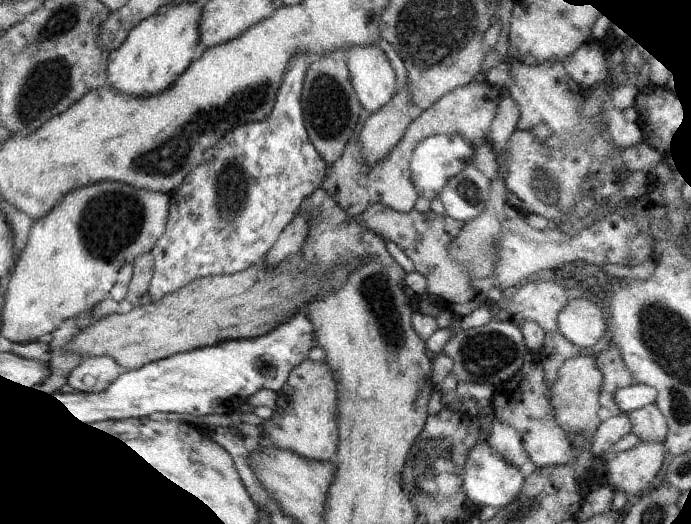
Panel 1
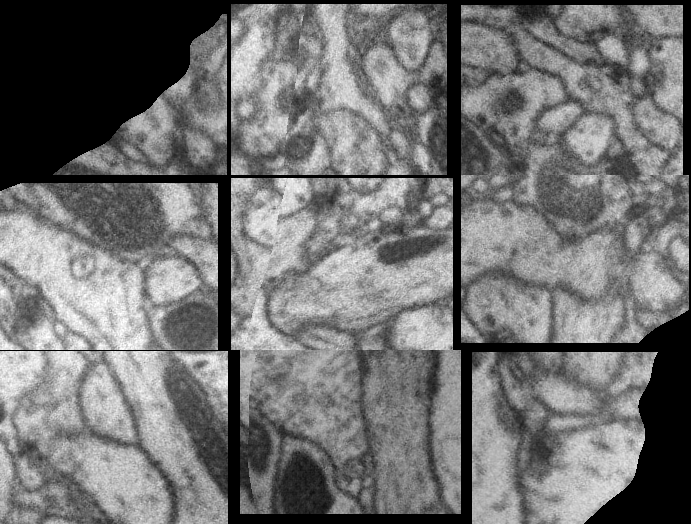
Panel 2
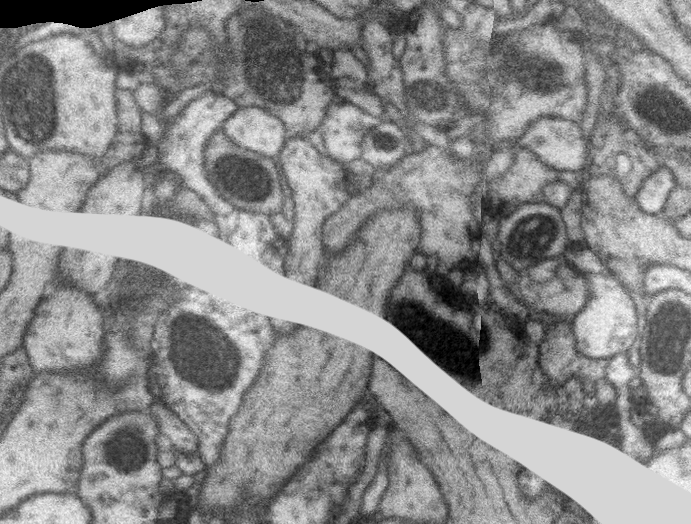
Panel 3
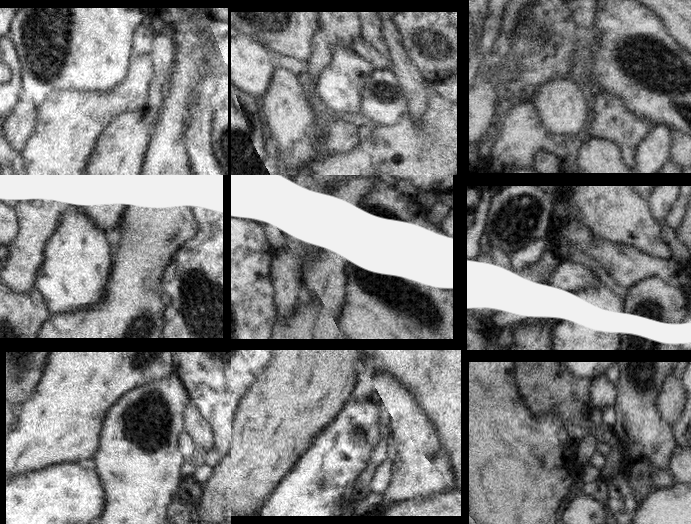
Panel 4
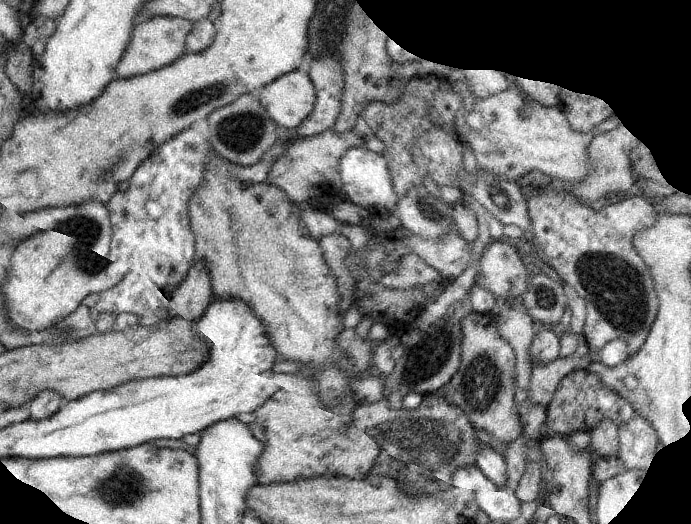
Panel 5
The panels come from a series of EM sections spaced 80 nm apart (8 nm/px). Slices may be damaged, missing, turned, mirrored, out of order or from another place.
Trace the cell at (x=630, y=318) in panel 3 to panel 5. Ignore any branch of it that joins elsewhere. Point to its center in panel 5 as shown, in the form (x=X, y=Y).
(x=496, y=502)

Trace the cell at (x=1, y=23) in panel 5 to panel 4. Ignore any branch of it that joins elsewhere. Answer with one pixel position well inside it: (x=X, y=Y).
(x=4, y=226)

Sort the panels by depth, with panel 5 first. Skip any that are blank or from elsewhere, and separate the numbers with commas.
5, 2, 1, 4, 3

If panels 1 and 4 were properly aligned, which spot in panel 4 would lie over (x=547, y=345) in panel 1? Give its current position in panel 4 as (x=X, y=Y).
(x=554, y=159)

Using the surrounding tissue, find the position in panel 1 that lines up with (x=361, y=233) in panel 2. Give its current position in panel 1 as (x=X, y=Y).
(x=396, y=253)

